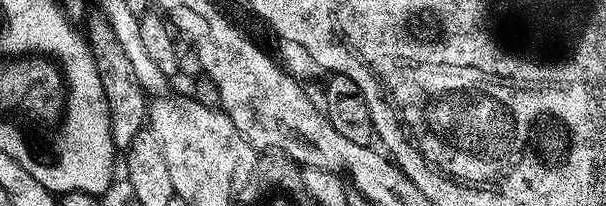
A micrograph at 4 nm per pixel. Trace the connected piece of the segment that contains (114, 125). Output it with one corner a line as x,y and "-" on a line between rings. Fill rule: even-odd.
100,21
90,33
87,32
86,38
96,63
97,74
100,76
105,101
108,103
109,130
112,131
114,148
118,151
125,151
129,149
136,135
147,124
150,106
148,94
137,82
132,63
121,50
120,43
117,42
116,35
112,33
110,25

